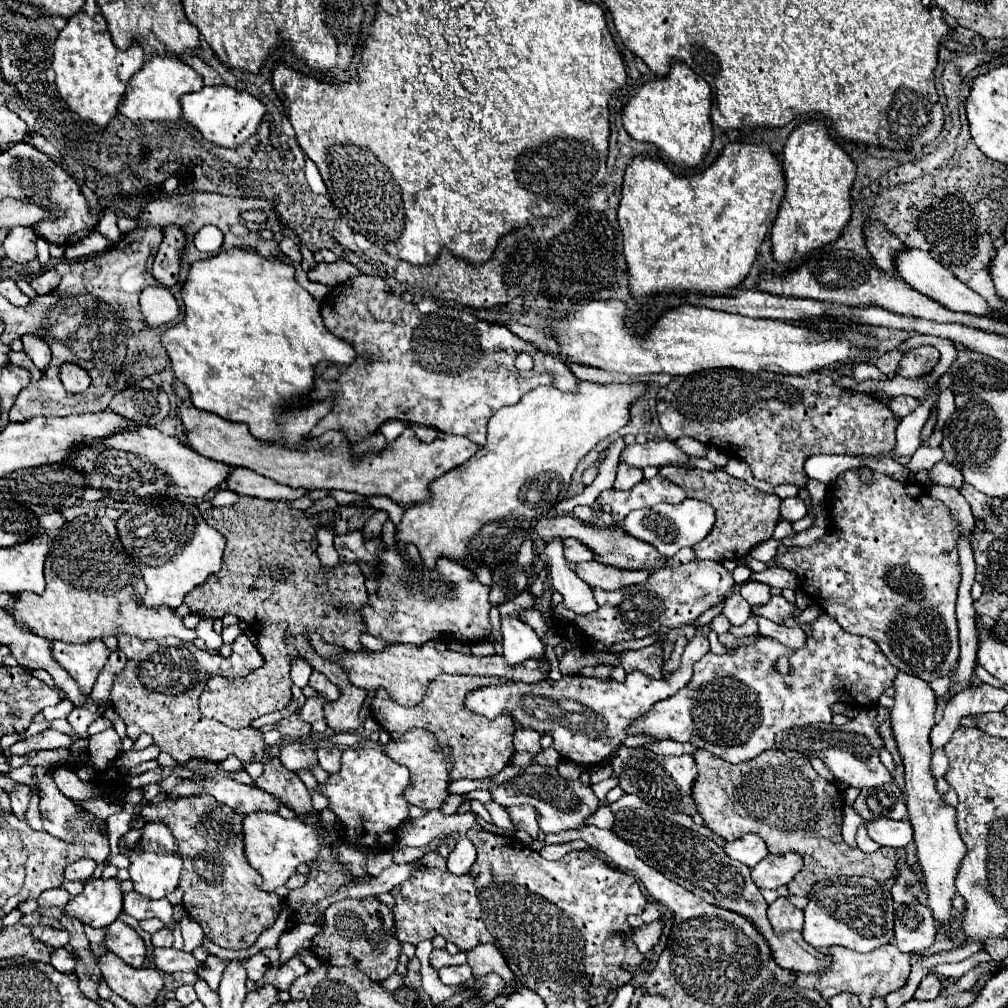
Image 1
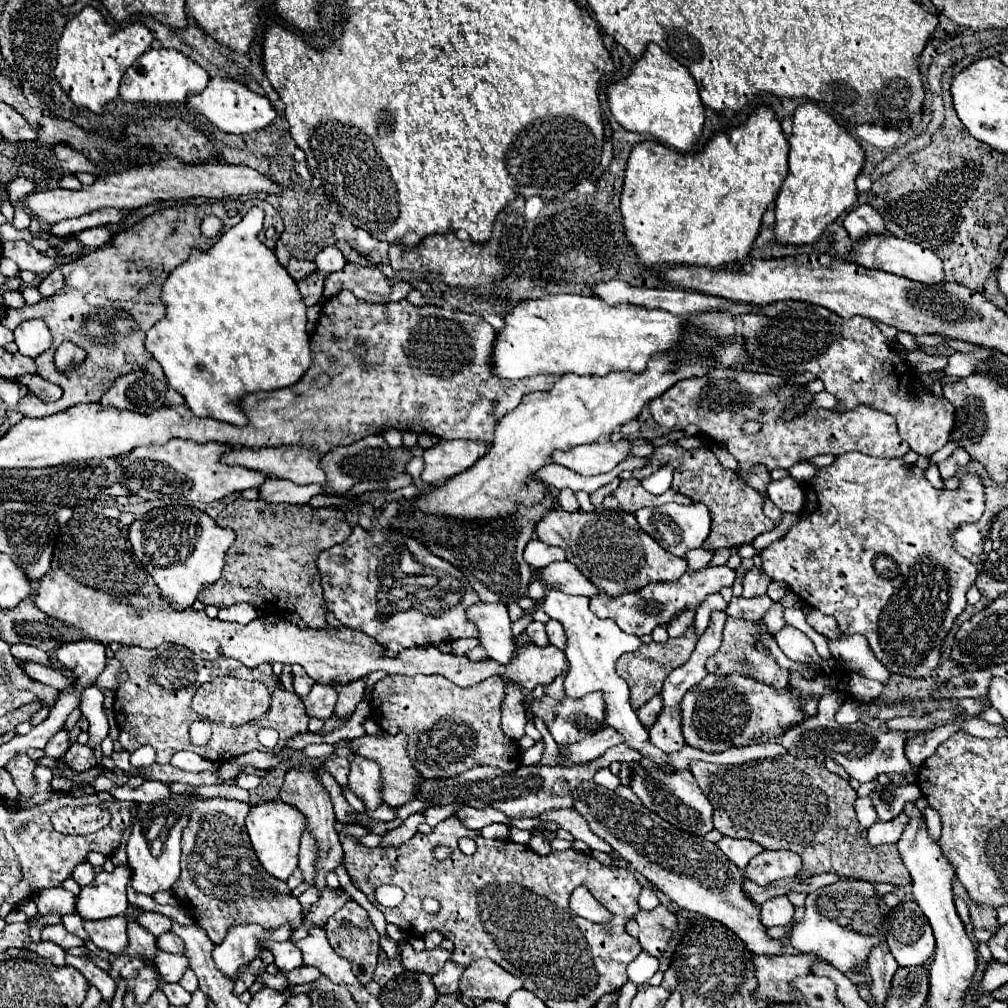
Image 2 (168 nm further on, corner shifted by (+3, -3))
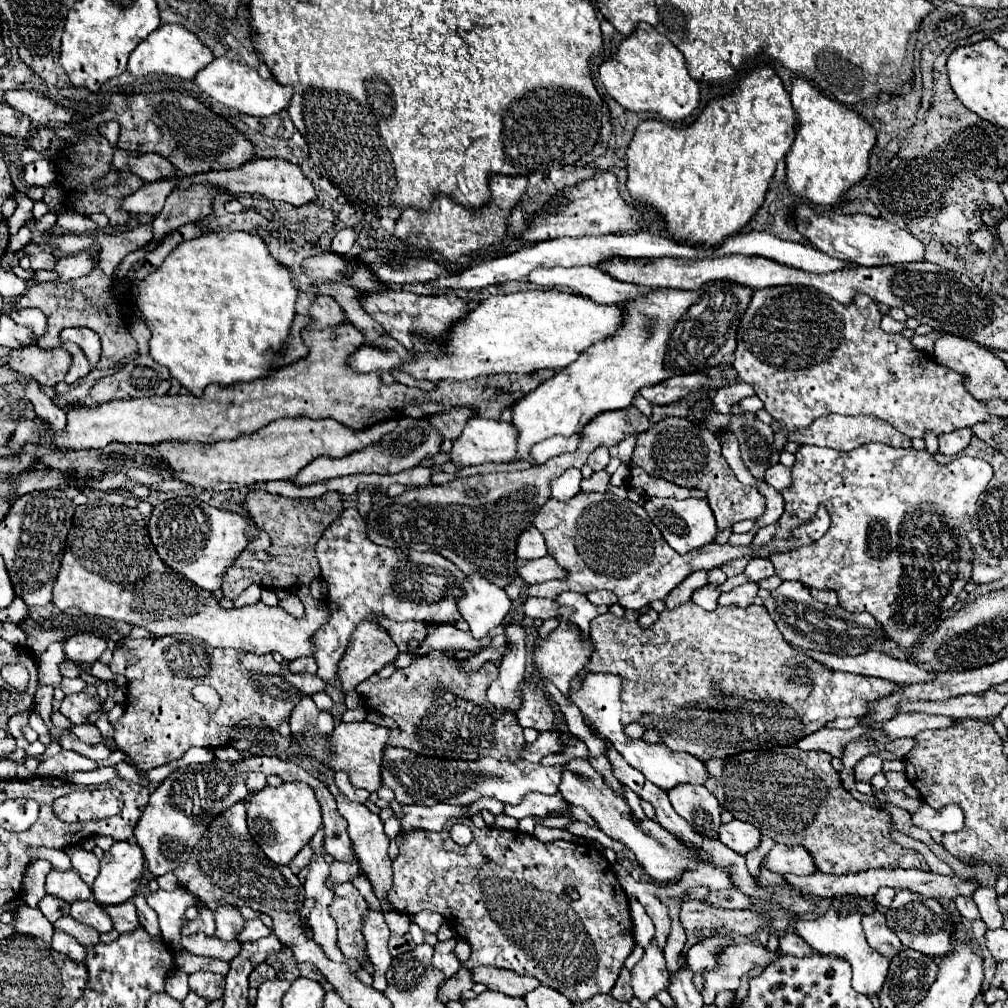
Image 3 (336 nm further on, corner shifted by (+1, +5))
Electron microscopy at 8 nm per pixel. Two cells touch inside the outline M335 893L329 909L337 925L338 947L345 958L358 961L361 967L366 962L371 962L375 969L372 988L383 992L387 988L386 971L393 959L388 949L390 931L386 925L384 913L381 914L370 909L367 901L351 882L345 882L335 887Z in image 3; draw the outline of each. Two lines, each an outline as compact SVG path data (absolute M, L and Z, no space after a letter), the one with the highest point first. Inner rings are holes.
M345 882L338 887L335 887L335 893L336 894L329 909L330 914L337 925L338 947L341 949L342 955L345 955L345 958L358 961L359 965L362 967L369 961L367 944L364 935L362 934L362 928L366 911L370 908L367 901L364 900L351 882Z
M372 909L366 911L362 934L367 944L369 962L374 965L372 988L383 992L387 988L386 971L392 963L392 955L388 949L390 931L386 925L384 913Z

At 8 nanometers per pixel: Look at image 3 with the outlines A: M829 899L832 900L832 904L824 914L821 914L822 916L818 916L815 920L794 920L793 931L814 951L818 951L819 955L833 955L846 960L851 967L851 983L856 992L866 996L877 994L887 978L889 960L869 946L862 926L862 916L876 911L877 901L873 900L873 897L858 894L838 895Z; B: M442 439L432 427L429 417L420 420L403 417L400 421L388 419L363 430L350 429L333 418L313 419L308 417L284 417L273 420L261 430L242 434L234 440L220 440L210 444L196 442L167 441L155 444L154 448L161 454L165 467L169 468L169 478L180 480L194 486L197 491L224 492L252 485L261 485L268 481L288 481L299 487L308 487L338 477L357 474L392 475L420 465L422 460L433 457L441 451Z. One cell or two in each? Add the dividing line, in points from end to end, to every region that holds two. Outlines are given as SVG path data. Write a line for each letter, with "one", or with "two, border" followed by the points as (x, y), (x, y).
A: one
B: two, border (399, 421), (391, 431), (384, 433), (376, 441), (345, 456), (318, 455), (291, 480)

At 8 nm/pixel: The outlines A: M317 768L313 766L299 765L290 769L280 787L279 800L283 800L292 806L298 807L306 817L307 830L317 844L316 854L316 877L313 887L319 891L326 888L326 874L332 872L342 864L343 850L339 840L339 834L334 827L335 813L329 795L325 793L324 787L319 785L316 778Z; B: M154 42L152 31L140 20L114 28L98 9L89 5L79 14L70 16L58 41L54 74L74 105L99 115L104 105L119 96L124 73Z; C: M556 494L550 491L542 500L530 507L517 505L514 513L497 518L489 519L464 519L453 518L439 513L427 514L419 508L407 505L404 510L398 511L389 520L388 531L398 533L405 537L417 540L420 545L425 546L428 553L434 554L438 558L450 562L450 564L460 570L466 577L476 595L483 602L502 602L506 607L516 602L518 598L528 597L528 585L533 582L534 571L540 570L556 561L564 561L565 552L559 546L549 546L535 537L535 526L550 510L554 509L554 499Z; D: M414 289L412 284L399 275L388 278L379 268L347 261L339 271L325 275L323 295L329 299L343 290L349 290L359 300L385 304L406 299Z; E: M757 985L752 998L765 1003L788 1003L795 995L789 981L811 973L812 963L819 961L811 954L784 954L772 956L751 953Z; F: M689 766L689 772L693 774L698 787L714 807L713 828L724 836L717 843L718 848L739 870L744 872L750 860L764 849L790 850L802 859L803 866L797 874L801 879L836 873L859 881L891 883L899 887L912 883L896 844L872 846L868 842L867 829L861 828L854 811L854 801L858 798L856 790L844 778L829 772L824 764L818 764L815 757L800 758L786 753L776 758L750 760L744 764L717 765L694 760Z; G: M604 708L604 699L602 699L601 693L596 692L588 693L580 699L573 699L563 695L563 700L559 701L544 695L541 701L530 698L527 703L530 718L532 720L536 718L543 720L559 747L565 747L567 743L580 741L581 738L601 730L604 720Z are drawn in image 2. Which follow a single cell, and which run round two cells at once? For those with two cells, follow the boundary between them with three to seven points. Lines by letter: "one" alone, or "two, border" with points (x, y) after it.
A: one
B: one
C: two, border (535, 537), (525, 546), (522, 553), (523, 560), (533, 571)
D: one
E: one
F: two, border (724, 836), (729, 835), (752, 839), (765, 848)
G: one

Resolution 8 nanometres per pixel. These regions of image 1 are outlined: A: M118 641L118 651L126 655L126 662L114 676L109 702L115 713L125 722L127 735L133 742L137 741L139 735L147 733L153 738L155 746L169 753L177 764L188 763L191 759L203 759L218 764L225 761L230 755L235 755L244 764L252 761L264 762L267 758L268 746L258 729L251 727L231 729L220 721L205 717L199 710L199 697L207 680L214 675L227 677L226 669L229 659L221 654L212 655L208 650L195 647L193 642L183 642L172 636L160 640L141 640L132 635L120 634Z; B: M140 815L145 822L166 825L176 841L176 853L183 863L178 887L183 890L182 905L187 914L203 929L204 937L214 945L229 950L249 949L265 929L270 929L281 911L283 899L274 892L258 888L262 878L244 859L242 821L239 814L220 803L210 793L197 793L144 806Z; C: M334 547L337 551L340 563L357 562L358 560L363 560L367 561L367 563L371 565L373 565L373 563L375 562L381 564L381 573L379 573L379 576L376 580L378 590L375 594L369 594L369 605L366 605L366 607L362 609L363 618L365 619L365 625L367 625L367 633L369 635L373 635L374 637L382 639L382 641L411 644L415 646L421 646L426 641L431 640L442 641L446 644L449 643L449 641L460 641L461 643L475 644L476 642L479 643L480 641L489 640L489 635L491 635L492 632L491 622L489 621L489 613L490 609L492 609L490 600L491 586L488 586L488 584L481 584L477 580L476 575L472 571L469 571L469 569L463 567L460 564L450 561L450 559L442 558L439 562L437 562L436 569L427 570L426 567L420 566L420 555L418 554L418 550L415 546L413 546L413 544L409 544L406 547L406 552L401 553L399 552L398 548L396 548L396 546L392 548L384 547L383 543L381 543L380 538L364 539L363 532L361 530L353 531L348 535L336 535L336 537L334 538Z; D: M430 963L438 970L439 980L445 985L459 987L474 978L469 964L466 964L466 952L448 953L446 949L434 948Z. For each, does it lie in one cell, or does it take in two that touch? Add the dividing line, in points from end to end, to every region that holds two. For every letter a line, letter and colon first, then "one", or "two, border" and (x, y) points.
A: one
B: one
C: one
D: two, border (465, 964), (442, 966), (438, 970)

